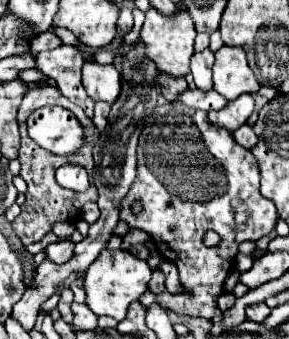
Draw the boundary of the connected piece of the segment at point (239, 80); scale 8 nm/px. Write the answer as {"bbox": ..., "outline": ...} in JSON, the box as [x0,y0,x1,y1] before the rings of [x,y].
{"bbox":[213,45,259,99],"outline":[[[223,45],[215,53],[213,89],[225,99],[237,99],[241,93],[255,93],[259,89],[259,83],[249,69],[245,51],[241,47]]]}

